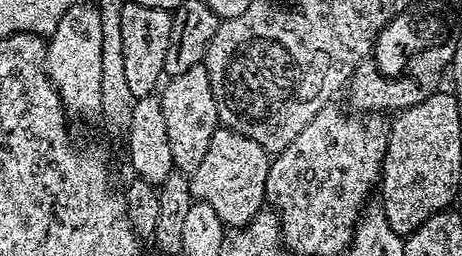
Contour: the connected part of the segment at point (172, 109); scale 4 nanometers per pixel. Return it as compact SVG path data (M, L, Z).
M198 64L193 66L193 70L185 70L185 74L170 77L162 88L158 97L161 114L165 114L165 134L169 136L171 163L179 170L194 170L201 158L205 158L205 150L209 150L209 138L213 138L216 128L220 127L209 76L202 64Z

